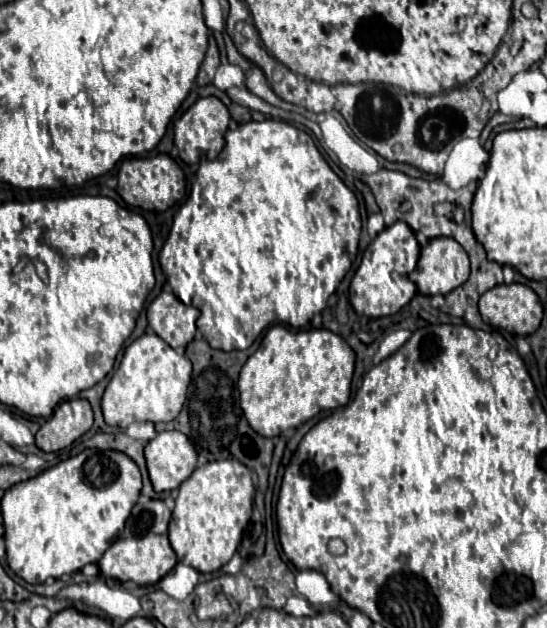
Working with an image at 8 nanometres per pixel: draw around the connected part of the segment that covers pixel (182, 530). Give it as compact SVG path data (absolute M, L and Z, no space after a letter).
M217 460L195 468L179 486L179 496L175 498L173 518L169 524L169 540L179 562L199 572L217 572L227 564L239 548L249 524L253 490L251 470L237 460Z

